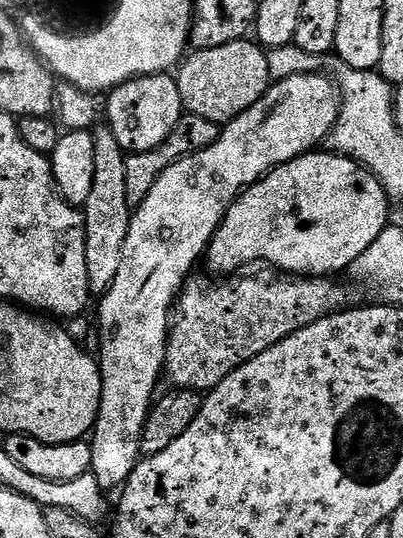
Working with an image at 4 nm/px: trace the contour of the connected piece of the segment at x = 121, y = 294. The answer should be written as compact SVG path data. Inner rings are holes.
M299 74L271 83L264 95L244 114L230 121L219 131L216 142L199 148L177 160L148 190L144 202L133 209L130 225L120 254L120 266L109 290L98 304L98 380L100 395L96 400L96 415L88 443L92 452L90 472L103 490L121 489L140 459L140 438L144 422L156 399L158 379L164 376L166 337L172 323L172 307L182 291L194 263L207 255L210 242L231 204L253 184L281 164L297 156L315 151L327 139L338 116L336 92L315 74Z

